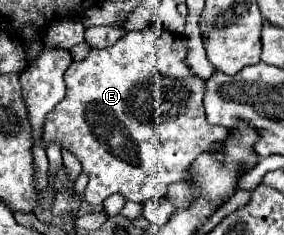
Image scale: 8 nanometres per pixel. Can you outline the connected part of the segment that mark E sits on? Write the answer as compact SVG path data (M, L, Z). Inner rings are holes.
M152 23L142 31L128 31L114 45L104 49L90 49L82 61L72 61L66 79L66 97L46 115L44 145L60 141L82 163L82 171L90 175L86 201L102 205L112 193L124 195L128 201L146 203L166 197L168 185L190 177L192 163L204 151L212 151L218 161L224 159L222 149L228 139L226 127L208 125L204 113L204 79L200 79L186 63L188 45L182 35L168 33L160 23Z

